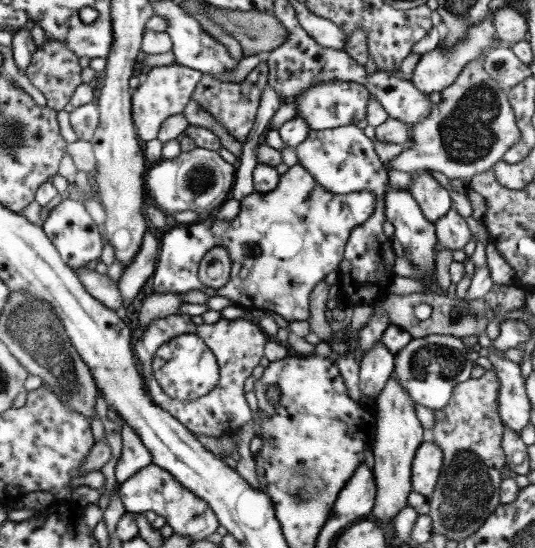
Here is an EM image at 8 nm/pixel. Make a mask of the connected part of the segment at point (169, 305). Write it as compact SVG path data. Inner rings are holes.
M152 293L143 300L139 310L139 332L143 332L154 319L168 315L175 315L181 304L180 294L174 293L158 294Z

